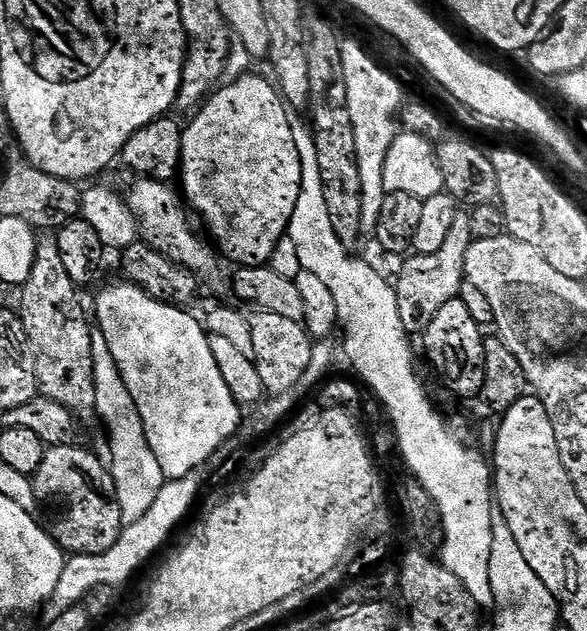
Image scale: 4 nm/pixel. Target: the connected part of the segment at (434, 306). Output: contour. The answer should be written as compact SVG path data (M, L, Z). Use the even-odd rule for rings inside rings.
M457 211L450 226L450 234L446 234L446 242L435 254L425 256L409 255L400 268L400 277L394 280L396 297L398 298L398 318L402 318L402 326L409 334L423 334L434 322L434 314L446 306L446 302L457 299L460 285L465 283L464 262L466 250L473 242L470 234L470 218L468 212Z

